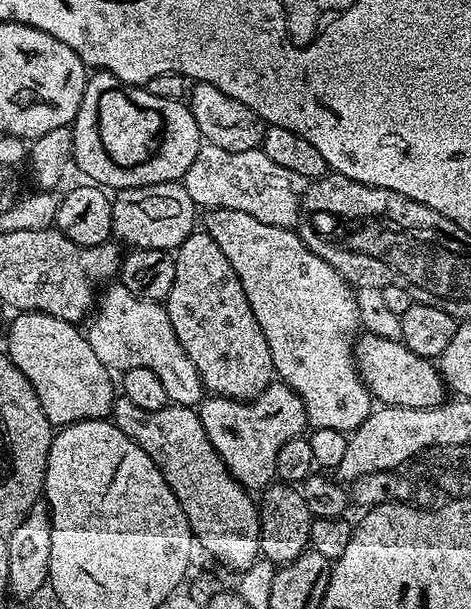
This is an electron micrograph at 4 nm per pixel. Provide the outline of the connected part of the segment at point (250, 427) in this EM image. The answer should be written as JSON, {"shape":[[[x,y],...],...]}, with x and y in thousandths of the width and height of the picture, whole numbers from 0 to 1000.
{"shape":[[[594,624],[573,627],[567,639],[535,657],[437,652],[425,662],[423,678],[439,722],[448,722],[490,782],[531,808],[561,805],[588,785],[584,749],[592,749],[592,736],[601,736],[609,722],[641,718],[656,700],[643,657]]]}

